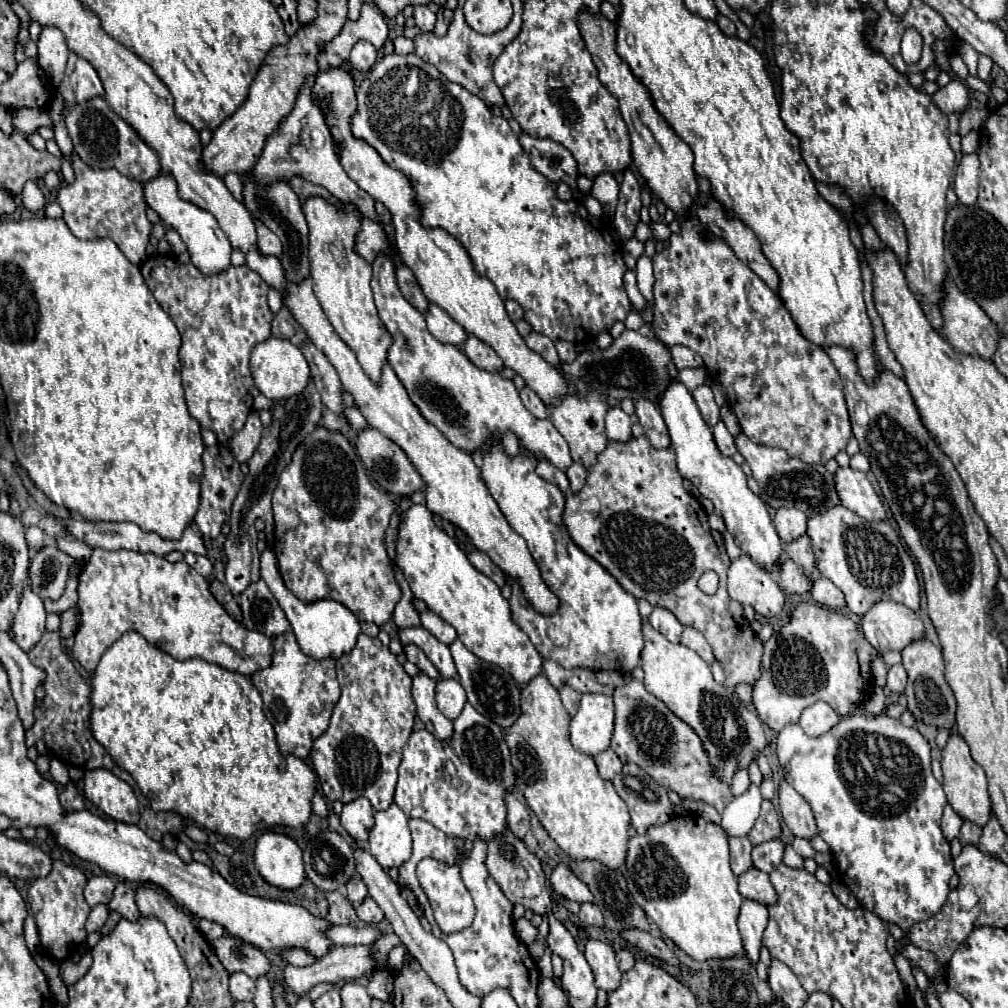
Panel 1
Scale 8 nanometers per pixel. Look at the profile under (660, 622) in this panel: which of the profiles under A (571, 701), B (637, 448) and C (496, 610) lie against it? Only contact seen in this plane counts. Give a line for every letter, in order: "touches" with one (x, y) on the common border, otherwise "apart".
A: apart
B: touches (671, 613)
C: apart

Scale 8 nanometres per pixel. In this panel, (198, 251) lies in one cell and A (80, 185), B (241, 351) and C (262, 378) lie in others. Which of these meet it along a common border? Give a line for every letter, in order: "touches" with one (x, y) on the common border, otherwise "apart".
A: touches (144, 197)
B: touches (209, 275)
C: apart

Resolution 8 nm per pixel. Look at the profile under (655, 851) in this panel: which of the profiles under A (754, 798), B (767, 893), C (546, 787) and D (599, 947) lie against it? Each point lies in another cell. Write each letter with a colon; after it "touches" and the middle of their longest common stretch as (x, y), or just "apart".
A: touches (723, 829)
B: touches (737, 889)
C: touches (626, 853)
D: apart

